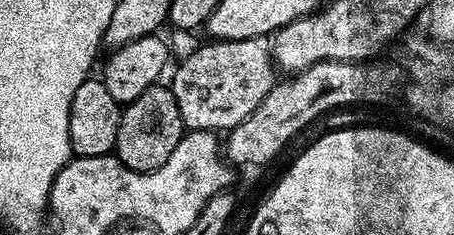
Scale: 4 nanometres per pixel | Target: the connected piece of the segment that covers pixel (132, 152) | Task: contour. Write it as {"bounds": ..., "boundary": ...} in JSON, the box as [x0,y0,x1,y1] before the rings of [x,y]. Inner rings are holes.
{"bounds":[113,82,184,171],"boundary":[[[158,82],[147,87],[141,97],[122,108],[121,125],[117,129],[113,154],[129,169],[155,171],[165,165],[165,161],[169,161],[173,149],[177,149],[184,134],[181,109],[177,109],[177,97],[173,97],[170,86]]]}

